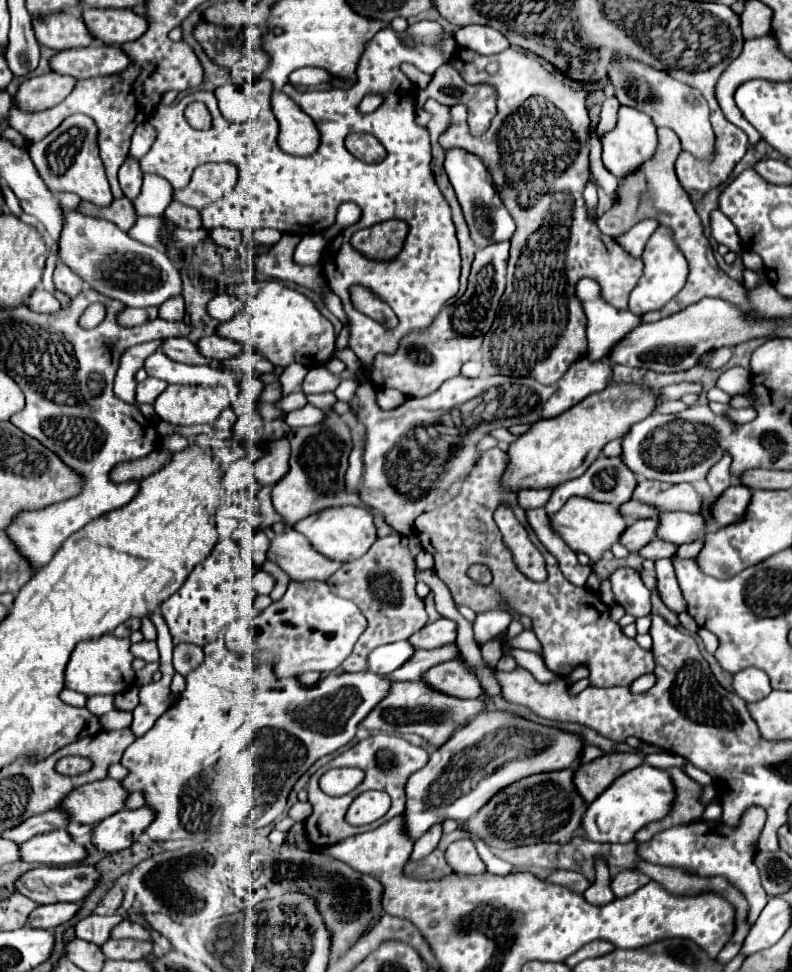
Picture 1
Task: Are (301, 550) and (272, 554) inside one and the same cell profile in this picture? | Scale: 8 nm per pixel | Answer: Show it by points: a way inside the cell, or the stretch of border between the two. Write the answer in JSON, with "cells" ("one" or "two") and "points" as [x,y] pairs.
{"cells":"one","points":[[287,553]]}

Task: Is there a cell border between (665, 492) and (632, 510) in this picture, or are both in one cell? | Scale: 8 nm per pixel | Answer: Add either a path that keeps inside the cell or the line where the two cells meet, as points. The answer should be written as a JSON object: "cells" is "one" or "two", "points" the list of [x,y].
{"cells":"two","points":[[632,498],[635,498],[637,501],[640,501],[641,503],[650,505],[651,507],[658,509],[660,512]]}

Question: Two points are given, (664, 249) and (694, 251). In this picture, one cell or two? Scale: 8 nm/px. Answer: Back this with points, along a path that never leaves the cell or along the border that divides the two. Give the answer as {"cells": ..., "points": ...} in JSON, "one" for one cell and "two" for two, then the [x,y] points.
{"cells":"two","points":[[666,304],[672,301],[673,297],[683,289],[689,270],[687,260],[673,241],[672,231],[668,227],[658,226]]}

